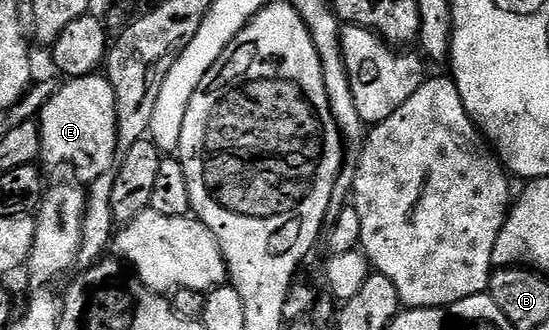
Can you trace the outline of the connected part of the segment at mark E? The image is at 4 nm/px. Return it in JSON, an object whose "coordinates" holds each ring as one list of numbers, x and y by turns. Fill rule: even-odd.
{"coordinates":[[106,75,67,78,60,83,49,102,41,109,37,123,41,130,39,160,48,173,58,168,71,168,80,185,89,186,101,174,112,171,117,164,117,98]]}

